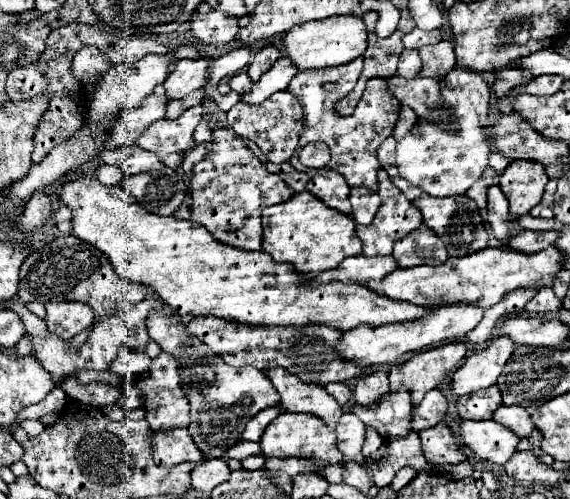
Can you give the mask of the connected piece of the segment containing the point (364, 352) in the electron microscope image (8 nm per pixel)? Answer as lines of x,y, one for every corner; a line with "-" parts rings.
458,302
458,304
446,304
438,306
436,310
424,314
422,318
414,322
398,322
398,324
386,324
386,326
358,326
354,330
344,332
338,352
346,360
358,360
362,366
378,366
378,364
388,364
398,360
404,352
412,350
422,350
424,346
438,346
442,342
454,342
460,340
466,332
476,328
476,324
482,320
484,308
470,304
470,302

